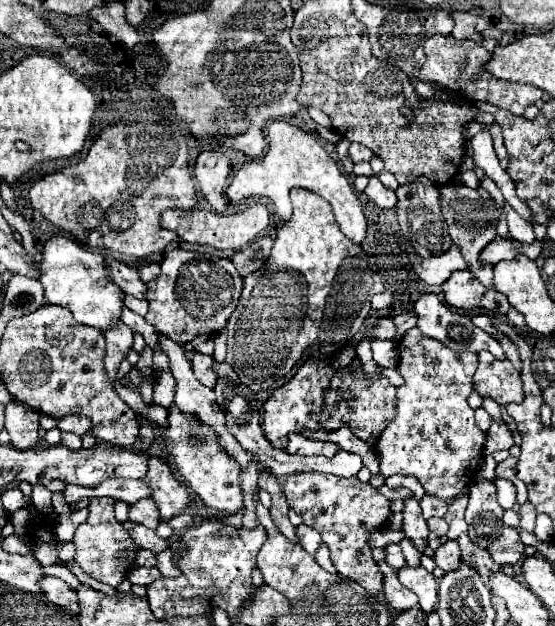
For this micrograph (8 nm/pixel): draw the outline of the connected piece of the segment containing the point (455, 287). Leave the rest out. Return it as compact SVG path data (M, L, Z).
M467 270L453 272L451 278L441 288L443 288L445 302L453 308L461 308L461 310L481 308L495 314L507 314L509 310L509 300L505 294L485 288Z

